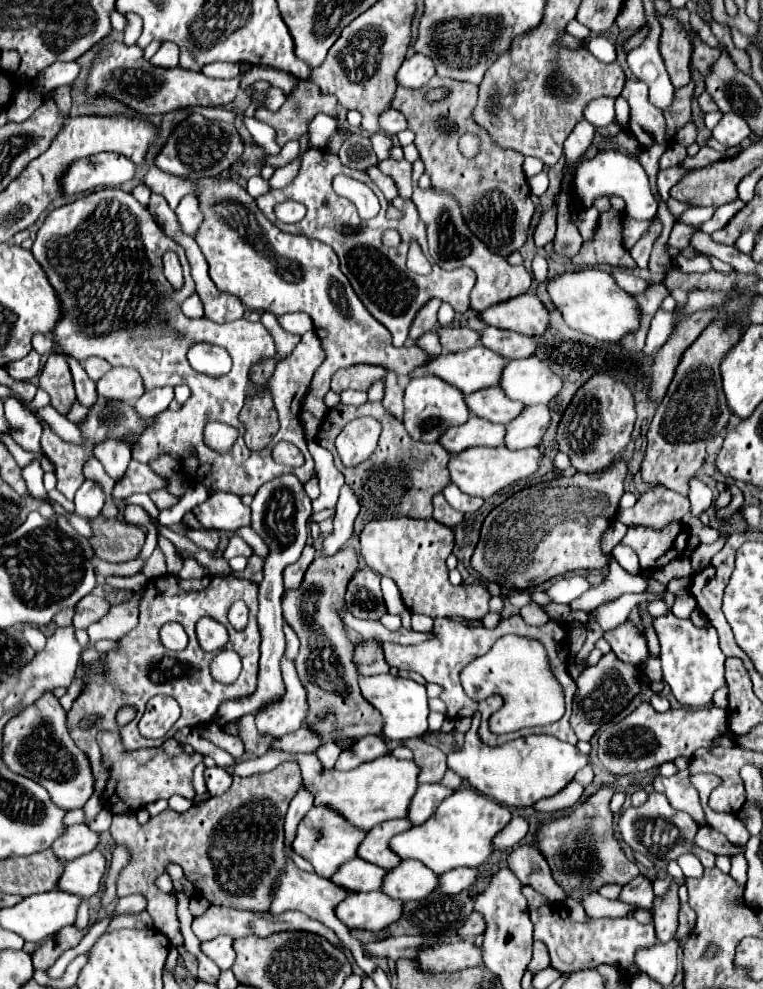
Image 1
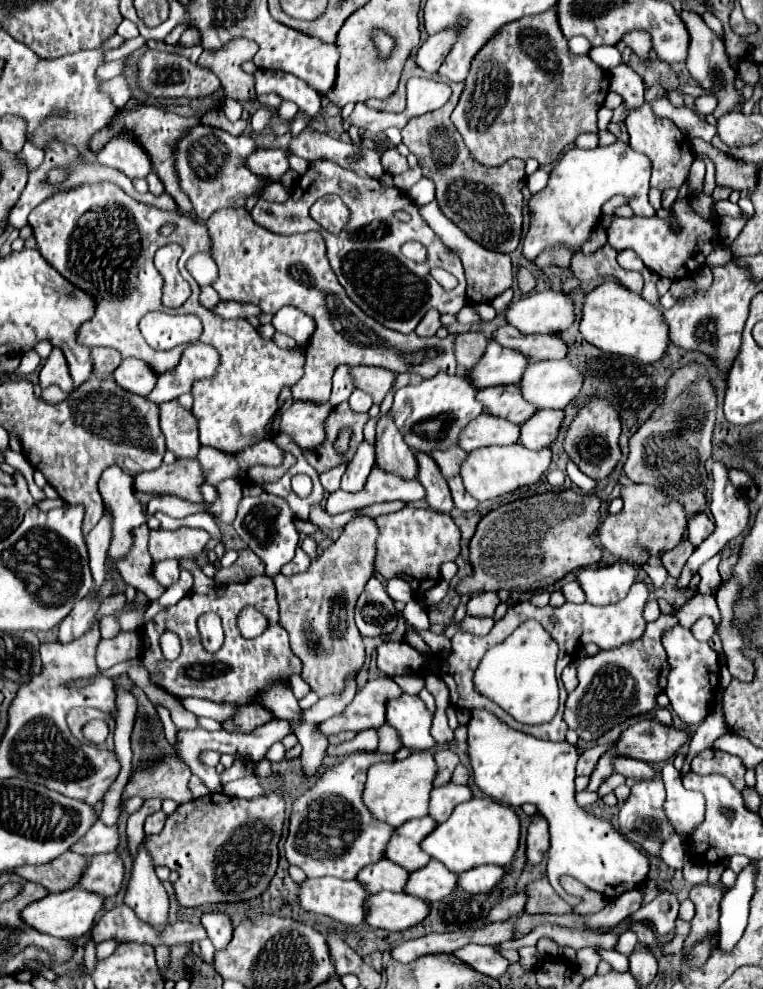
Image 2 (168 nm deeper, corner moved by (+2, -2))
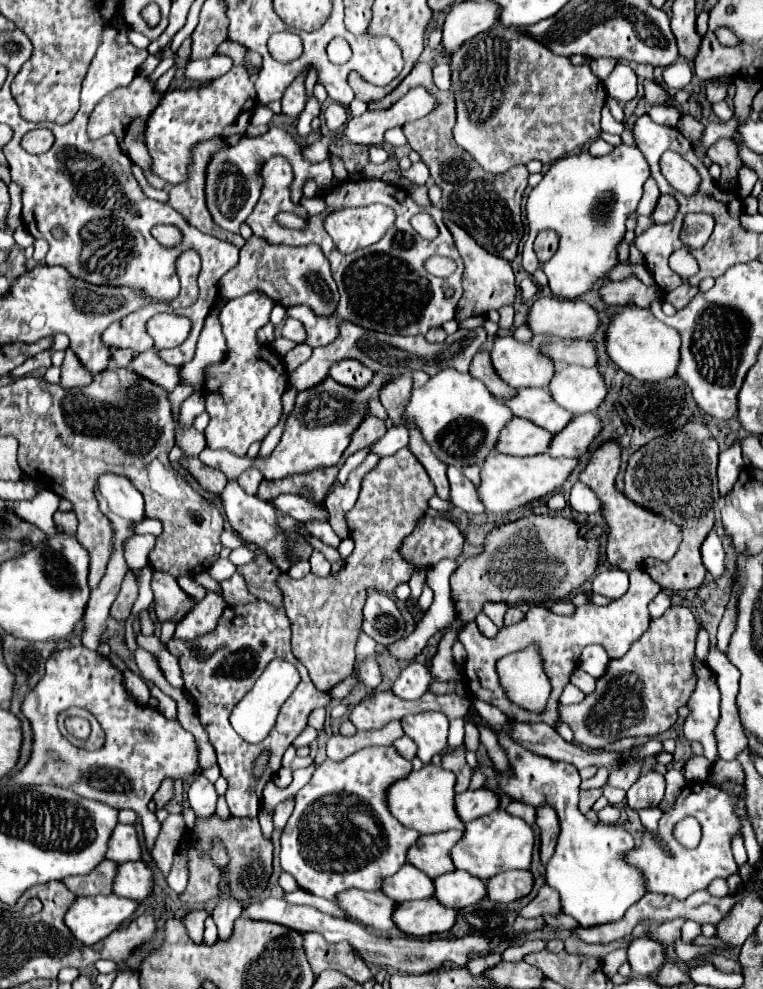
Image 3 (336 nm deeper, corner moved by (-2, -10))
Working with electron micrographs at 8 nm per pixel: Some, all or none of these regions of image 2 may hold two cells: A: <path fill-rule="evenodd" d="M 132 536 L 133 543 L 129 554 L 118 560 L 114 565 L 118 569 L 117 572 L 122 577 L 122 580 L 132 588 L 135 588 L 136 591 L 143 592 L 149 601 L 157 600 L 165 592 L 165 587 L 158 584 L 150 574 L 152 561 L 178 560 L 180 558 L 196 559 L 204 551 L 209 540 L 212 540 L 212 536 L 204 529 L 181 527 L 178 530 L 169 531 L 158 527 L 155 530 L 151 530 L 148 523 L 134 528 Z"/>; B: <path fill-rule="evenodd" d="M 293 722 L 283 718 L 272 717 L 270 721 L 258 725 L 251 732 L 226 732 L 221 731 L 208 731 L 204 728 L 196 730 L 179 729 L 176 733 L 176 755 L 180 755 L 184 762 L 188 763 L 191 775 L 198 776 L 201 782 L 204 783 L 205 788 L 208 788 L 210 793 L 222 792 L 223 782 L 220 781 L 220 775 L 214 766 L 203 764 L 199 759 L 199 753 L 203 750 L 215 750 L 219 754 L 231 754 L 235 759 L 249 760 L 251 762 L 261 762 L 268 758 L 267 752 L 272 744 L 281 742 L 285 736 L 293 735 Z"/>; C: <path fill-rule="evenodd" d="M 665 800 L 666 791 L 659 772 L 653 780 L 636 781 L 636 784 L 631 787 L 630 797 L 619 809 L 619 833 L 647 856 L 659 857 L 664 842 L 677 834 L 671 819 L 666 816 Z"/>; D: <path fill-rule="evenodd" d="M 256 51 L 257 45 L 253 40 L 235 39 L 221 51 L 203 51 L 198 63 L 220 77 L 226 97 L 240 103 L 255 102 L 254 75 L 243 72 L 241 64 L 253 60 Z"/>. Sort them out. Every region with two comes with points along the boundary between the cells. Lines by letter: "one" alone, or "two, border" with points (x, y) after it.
A: two, border (152, 530), (148, 534), (148, 553), (152, 560)
B: one
C: one
D: one

